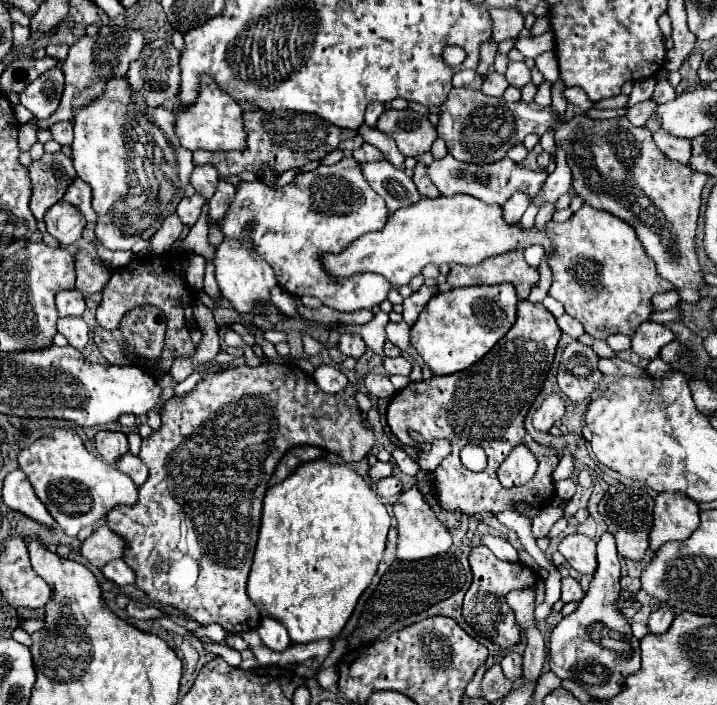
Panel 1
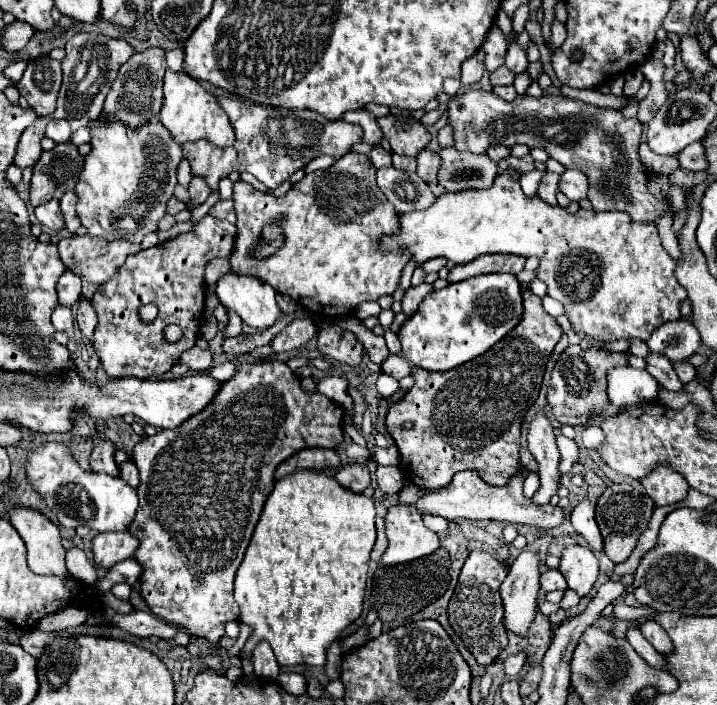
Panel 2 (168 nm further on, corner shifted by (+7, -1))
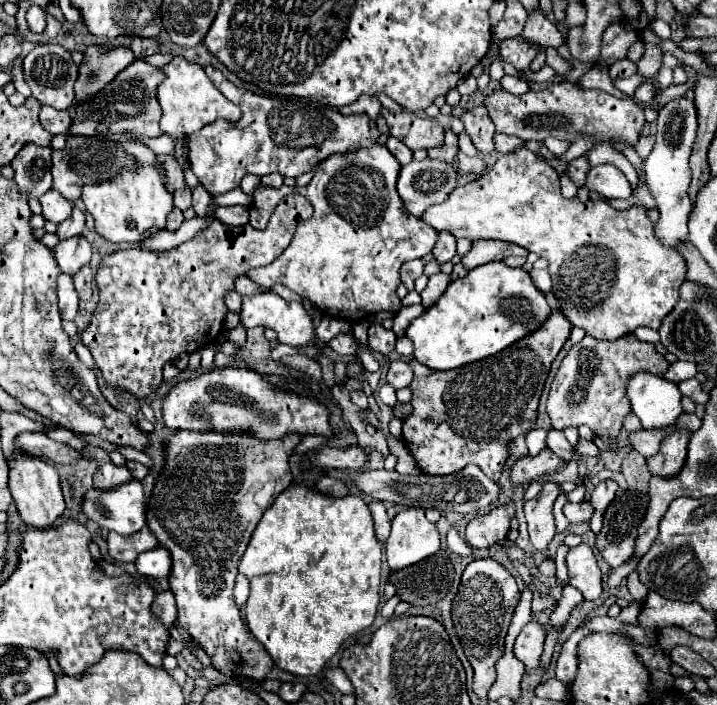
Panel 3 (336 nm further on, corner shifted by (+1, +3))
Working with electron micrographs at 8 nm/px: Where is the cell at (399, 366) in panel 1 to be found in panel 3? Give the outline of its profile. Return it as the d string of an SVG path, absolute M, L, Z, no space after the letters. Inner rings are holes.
M393 360L389 364L389 370L387 370L387 384L391 384L395 390L399 388L407 388L413 380L413 370L407 362L403 360Z

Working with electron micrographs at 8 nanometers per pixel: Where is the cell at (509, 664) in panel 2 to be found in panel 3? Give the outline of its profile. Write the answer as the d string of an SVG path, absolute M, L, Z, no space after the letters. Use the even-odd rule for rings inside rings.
M529 620L523 630L519 632L515 644L513 644L513 654L525 664L529 674L537 668L539 656L543 652L543 642L545 642L545 626L539 624L537 620Z

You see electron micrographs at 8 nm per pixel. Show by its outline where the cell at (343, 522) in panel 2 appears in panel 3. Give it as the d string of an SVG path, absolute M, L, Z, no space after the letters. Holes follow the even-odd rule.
M293 486L275 498L239 560L239 572L243 572L251 584L245 604L247 626L265 646L277 668L295 676L315 676L349 636L373 624L379 608L381 558L381 544L375 538L371 512L363 498L331 498L315 494L305 486Z

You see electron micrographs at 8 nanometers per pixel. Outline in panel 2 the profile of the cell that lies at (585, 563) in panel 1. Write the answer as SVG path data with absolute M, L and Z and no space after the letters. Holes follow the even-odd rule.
M565 546L561 552L559 570L565 574L567 584L579 596L587 596L599 576L599 562L587 546Z

